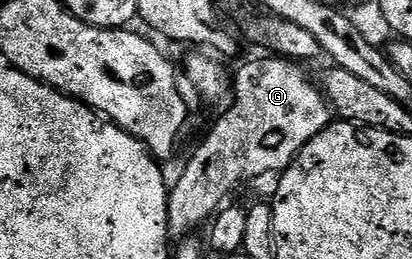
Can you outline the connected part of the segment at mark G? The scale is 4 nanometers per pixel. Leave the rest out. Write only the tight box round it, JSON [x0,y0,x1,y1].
[168,57,334,240]

